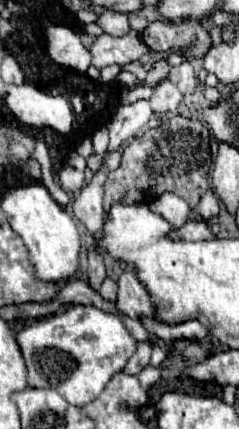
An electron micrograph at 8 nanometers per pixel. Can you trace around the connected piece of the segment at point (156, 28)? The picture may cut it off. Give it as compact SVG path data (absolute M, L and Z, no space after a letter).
M196 20L186 22L152 22L142 32L142 40L156 52L178 52L190 58L202 58L212 46L210 32Z

